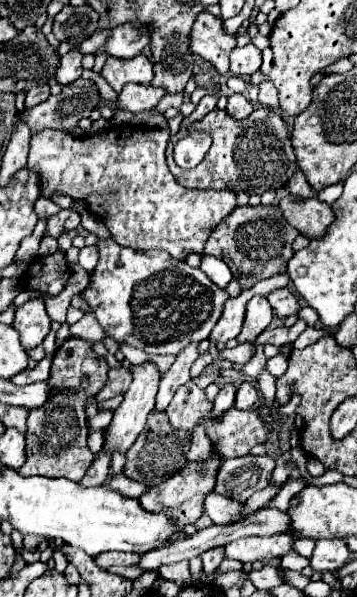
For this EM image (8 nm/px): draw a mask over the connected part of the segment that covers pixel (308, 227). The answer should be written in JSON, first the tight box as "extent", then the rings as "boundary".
{"extent":[279,195,335,239],"boundary":[[[287,195],[279,201],[279,209],[287,223],[293,225],[299,233],[307,235],[309,239],[321,237],[335,219],[333,209],[327,203],[319,201],[317,197],[301,199]]]}

